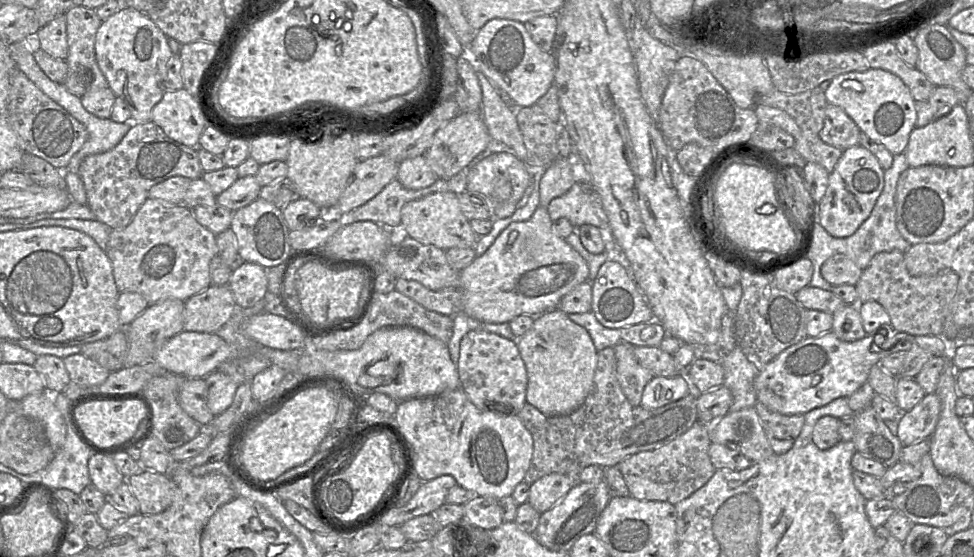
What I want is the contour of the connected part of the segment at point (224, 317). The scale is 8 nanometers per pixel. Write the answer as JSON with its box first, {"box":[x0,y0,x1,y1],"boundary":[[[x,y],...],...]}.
{"box":[183,285,237,333],"boundary":[[[210,285],[184,301],[183,329],[215,333],[236,311],[237,305],[228,285]]]}

